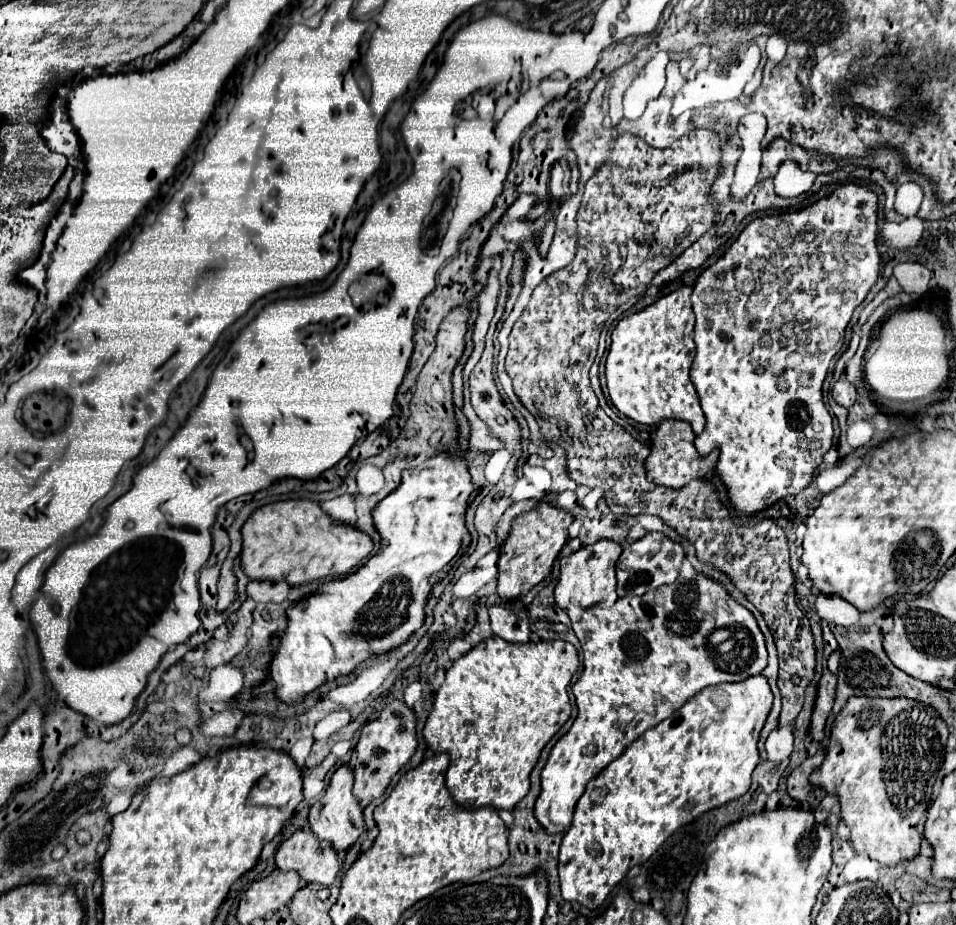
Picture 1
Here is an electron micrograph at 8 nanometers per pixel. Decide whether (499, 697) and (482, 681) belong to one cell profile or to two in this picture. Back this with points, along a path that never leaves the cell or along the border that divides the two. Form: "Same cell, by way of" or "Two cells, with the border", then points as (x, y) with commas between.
Same cell, by way of (488, 692)

